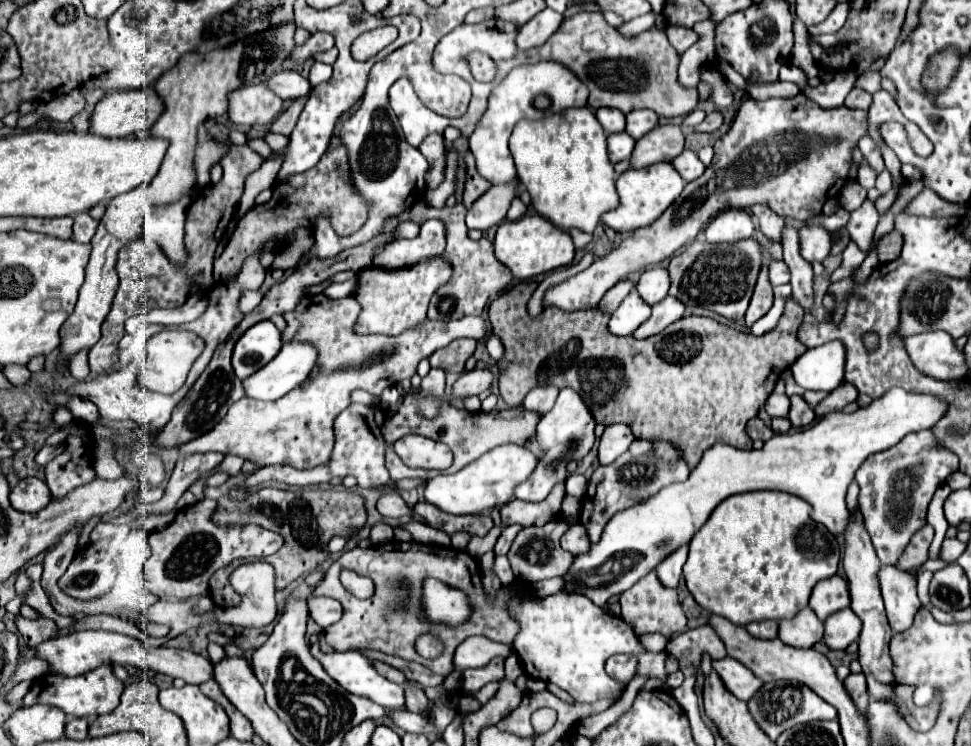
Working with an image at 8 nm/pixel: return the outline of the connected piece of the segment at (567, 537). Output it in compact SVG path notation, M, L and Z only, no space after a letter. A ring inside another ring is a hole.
M574 524L574 526L570 526L570 530L562 536L560 544L562 544L564 550L572 552L574 556L586 554L586 552L590 550L590 548L588 548L588 546L590 546L590 542L588 542L588 534L586 534L586 530L584 530L582 524Z

